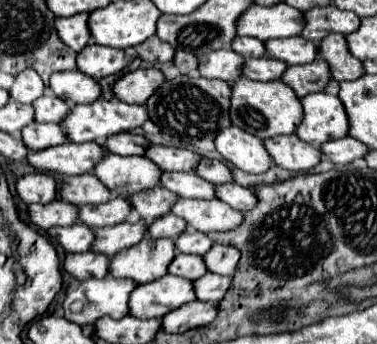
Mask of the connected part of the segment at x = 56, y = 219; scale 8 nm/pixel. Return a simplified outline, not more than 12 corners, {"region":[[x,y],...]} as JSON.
{"region":[[56,198],[30,204],[28,212],[42,230],[78,222],[80,208]]}

